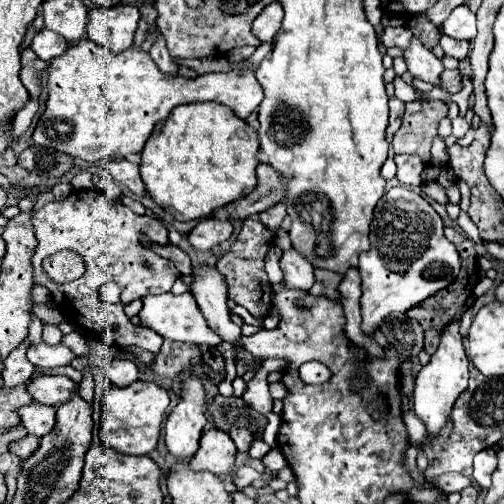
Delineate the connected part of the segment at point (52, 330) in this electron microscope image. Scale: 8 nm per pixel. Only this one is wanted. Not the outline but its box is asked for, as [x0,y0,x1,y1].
[43,326,63,346]

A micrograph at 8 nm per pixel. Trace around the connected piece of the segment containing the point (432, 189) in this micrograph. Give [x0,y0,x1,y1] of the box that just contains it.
[421,180,449,206]

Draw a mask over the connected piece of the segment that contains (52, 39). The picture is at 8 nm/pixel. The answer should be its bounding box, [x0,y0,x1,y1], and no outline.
[31,28,69,62]

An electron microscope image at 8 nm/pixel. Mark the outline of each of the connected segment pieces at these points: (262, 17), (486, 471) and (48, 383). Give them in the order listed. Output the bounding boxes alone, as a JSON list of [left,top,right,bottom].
[[253,2,283,44],[473,448,495,488],[27,376,77,406]]

